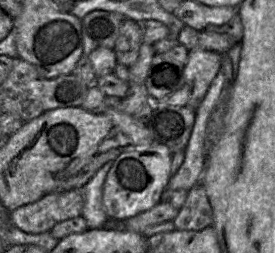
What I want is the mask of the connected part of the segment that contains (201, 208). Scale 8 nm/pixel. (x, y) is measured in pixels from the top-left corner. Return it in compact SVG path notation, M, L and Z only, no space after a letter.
M201 183L189 191L184 205L173 222L175 230L179 231L200 231L212 226L212 207Z

